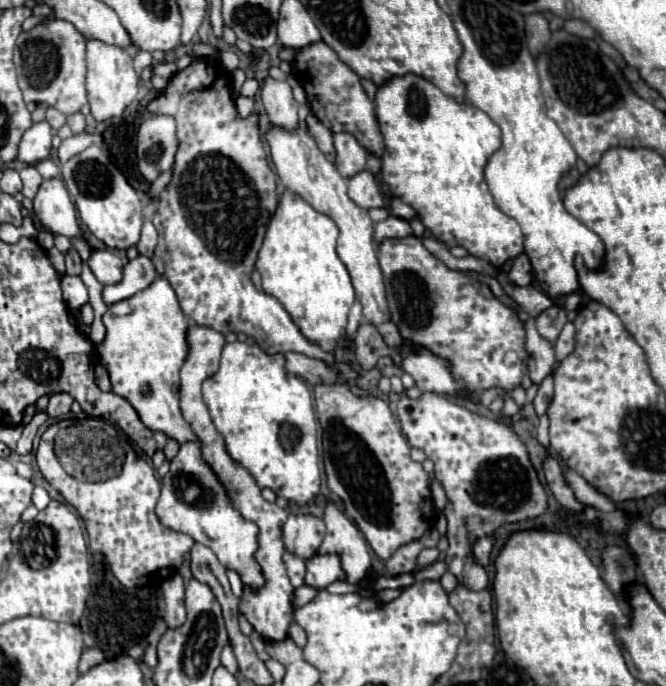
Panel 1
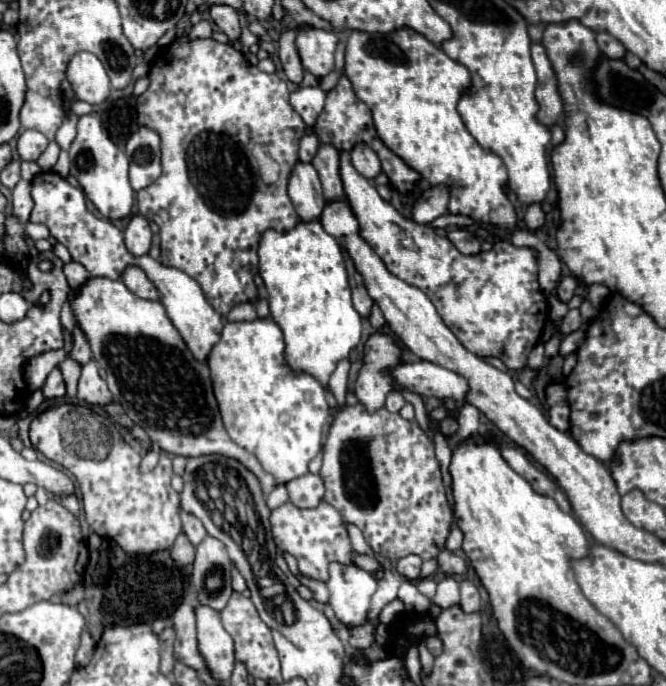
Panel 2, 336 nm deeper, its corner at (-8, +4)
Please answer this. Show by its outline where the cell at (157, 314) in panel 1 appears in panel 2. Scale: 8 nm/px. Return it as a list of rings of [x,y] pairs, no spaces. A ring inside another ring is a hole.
[[[88,278],[78,290],[70,292],[70,308],[76,320],[76,326],[84,332],[92,358],[98,362],[100,368],[106,370],[108,390],[112,392],[114,400],[124,408],[128,418],[138,424],[152,440],[154,446],[168,454],[176,456],[206,456],[206,454],[222,454],[242,462],[248,470],[256,474],[264,494],[272,492],[278,482],[272,474],[266,474],[256,460],[254,454],[240,448],[228,432],[224,430],[216,398],[212,394],[212,380],[206,362],[200,362],[192,356],[188,346],[184,344],[178,330],[172,326],[166,310],[160,302],[142,300],[134,296],[122,280],[108,280],[108,278]]]

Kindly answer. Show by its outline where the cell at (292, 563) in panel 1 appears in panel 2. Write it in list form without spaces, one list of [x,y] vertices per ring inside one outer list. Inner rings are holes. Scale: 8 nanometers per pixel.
[[[302,578],[302,582],[312,590],[316,602],[328,604],[328,588],[326,588],[324,582],[316,582],[316,580],[310,580],[310,578]]]

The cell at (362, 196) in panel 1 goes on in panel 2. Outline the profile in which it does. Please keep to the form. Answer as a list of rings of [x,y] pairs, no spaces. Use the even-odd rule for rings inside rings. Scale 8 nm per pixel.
[[[358,142],[358,144],[352,148],[350,156],[352,156],[354,168],[356,168],[364,178],[372,180],[372,178],[376,178],[376,176],[382,172],[382,170],[380,170],[380,160],[376,158],[376,152],[374,152],[368,144]]]

